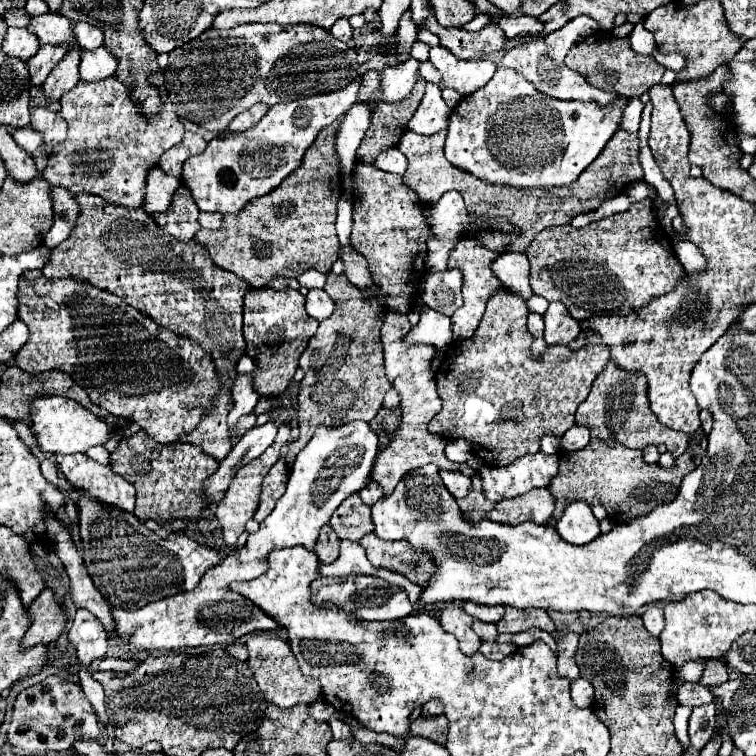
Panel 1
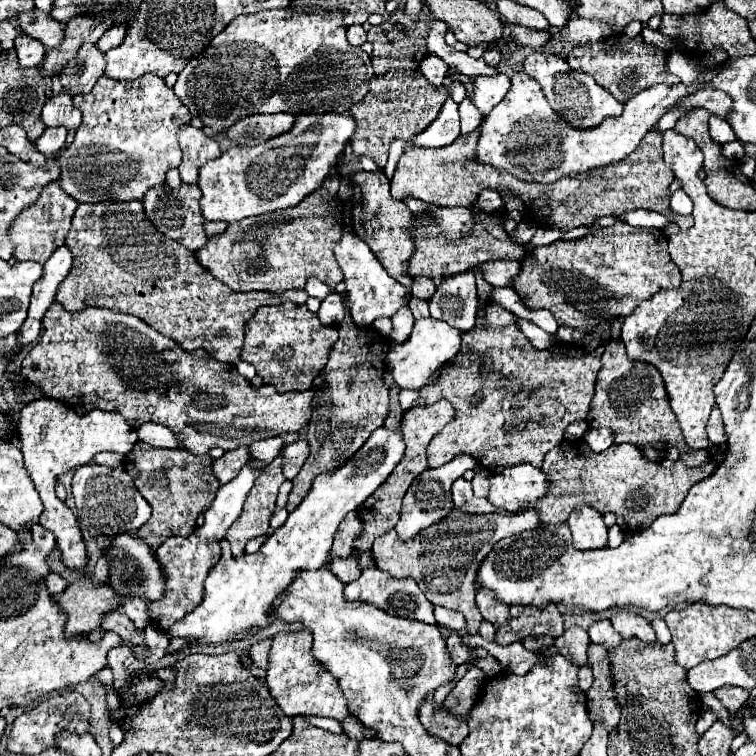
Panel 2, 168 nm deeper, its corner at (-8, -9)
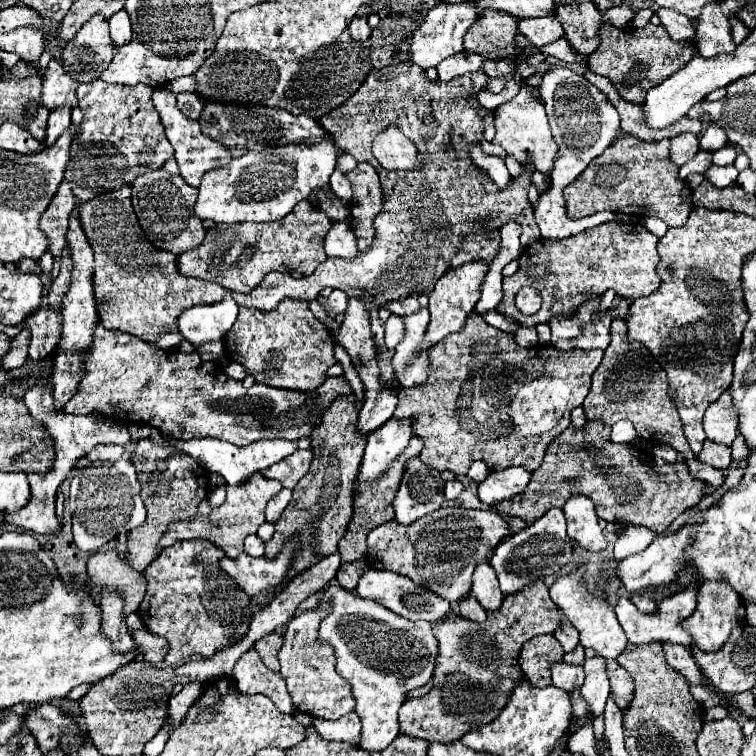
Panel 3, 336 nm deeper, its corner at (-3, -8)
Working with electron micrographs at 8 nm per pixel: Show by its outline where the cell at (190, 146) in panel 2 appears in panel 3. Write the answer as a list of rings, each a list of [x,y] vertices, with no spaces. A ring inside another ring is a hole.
[[[161,86],[161,88],[155,88],[153,90],[153,106],[157,108],[159,116],[161,116],[161,122],[165,126],[165,134],[171,142],[171,146],[175,148],[175,158],[177,158],[177,164],[179,164],[179,170],[181,170],[181,176],[189,182],[189,186],[197,188],[201,184],[201,178],[215,170],[215,168],[221,168],[221,166],[227,166],[233,158],[233,154],[229,152],[229,148],[225,148],[221,142],[215,142],[213,138],[205,136],[199,128],[199,122],[195,120],[189,120],[181,114],[181,110],[177,108],[175,104],[175,94],[167,88],[167,86]]]

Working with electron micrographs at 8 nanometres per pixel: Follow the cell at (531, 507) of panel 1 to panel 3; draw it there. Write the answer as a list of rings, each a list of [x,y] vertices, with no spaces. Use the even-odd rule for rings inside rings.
[[[439,508],[439,510],[435,510],[435,512],[431,512],[431,514],[423,516],[423,518],[419,518],[417,522],[413,522],[413,524],[409,524],[409,526],[403,526],[403,524],[399,524],[397,520],[391,520],[391,522],[387,522],[387,524],[383,524],[383,526],[377,526],[377,528],[369,534],[369,538],[367,538],[367,546],[369,546],[367,560],[369,560],[369,566],[375,568],[375,570],[389,570],[389,572],[403,574],[403,576],[411,578],[415,584],[425,586],[427,590],[433,590],[435,594],[441,594],[441,598],[447,598],[451,604],[457,604],[461,598],[465,598],[465,596],[471,592],[471,576],[473,576],[475,566],[477,566],[483,558],[489,558],[489,552],[491,552],[507,534],[509,534],[509,526],[503,522],[503,518],[501,518],[497,512],[471,510],[471,508]]]

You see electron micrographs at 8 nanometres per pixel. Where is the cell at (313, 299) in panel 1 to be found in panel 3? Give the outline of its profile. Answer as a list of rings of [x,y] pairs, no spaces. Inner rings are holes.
[[[333,290],[331,296],[327,298],[327,302],[333,312],[345,312],[347,304],[349,304],[349,296],[343,290]]]

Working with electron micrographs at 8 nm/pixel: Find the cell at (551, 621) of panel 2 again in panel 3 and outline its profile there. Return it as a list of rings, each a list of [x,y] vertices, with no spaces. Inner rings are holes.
[[[543,580],[527,584],[515,594],[507,594],[501,608],[487,612],[483,624],[463,616],[441,618],[433,624],[439,642],[439,654],[433,672],[433,688],[423,698],[407,700],[399,710],[401,734],[423,738],[427,742],[455,742],[473,728],[493,722],[507,706],[507,700],[519,680],[525,678],[519,664],[519,650],[525,640],[537,634],[551,634],[561,622],[559,608],[549,598]],[[479,698],[479,704],[471,702]]]

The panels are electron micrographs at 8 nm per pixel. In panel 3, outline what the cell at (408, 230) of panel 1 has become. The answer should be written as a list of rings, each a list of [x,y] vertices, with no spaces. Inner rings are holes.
[[[367,162],[357,164],[357,168],[347,172],[345,176],[349,178],[353,186],[353,198],[349,202],[351,228],[357,236],[359,250],[365,250],[367,246],[371,246],[373,236],[375,236],[373,218],[381,212],[383,190],[381,190],[377,172]]]

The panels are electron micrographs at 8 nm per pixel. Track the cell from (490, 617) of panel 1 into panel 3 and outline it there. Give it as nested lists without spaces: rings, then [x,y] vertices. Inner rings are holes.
[[[483,560],[483,562],[479,562],[479,566],[475,566],[471,592],[485,610],[499,610],[499,606],[503,602],[503,594],[501,594],[495,570],[491,568],[489,560]]]

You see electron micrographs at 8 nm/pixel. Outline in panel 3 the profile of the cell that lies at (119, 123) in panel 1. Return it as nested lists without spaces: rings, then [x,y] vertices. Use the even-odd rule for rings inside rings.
[[[95,80],[81,84],[77,96],[83,110],[83,134],[73,142],[65,180],[71,182],[73,194],[79,200],[87,202],[105,190],[131,184],[139,174],[161,168],[165,160],[173,156],[159,114],[155,114],[155,106],[151,106],[151,86],[119,86]],[[85,172],[91,176],[85,176]]]

